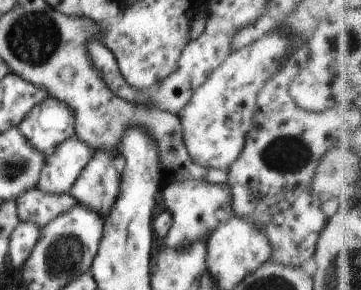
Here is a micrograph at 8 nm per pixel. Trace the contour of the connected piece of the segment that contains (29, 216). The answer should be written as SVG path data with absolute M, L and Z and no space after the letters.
M38 186L28 189L17 201L17 212L22 223L34 223L39 228L54 221L58 215L64 215L78 205L77 199L70 193L54 195L42 193Z

